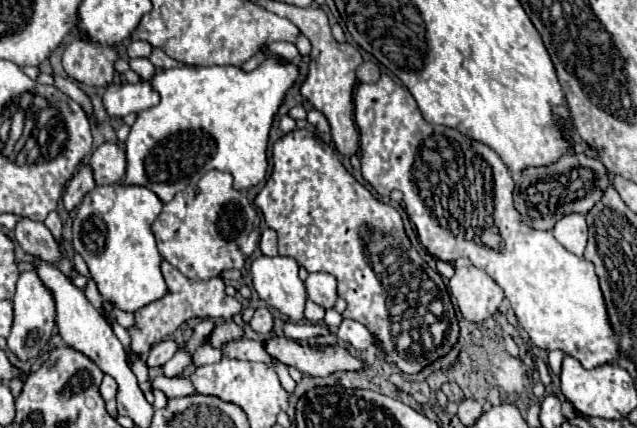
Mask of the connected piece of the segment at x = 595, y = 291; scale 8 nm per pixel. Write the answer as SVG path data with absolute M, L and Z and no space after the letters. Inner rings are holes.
M382 74L382 78L374 84L358 84L354 106L354 122L360 132L360 162L364 180L380 196L387 197L393 190L400 190L404 194L406 214L418 226L418 238L432 256L444 262L456 262L460 256L466 256L474 266L486 270L504 290L512 310L516 312L520 328L528 332L534 346L542 350L564 350L564 354L578 358L584 368L596 368L598 364L616 360L620 350L612 328L606 324L606 306L594 264L574 256L564 246L560 246L552 232L534 230L522 222L520 212L514 208L512 174L494 150L478 144L476 140L470 140L458 130L422 120L416 100L410 96L410 92L386 74ZM488 192L492 192L492 218L500 236L496 248L488 248L486 242Z

